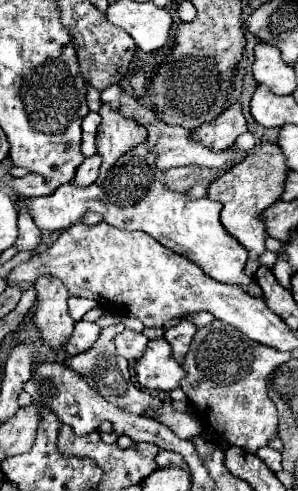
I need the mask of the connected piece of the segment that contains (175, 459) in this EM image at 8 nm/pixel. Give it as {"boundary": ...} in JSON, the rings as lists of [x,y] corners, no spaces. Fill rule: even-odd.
{"boundary":[[[160,450],[160,454],[156,456],[156,462],[158,462],[158,466],[180,466],[182,470],[190,472],[190,470],[188,470],[188,464],[184,462],[184,458],[182,458],[180,454],[174,454],[174,452]]]}

